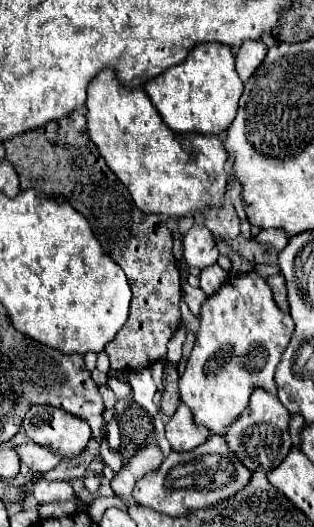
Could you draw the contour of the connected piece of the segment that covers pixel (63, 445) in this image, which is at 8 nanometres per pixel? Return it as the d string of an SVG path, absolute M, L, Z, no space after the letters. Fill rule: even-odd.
M31 406L23 420L23 428L33 442L55 450L65 458L83 452L91 438L87 422L53 406Z

